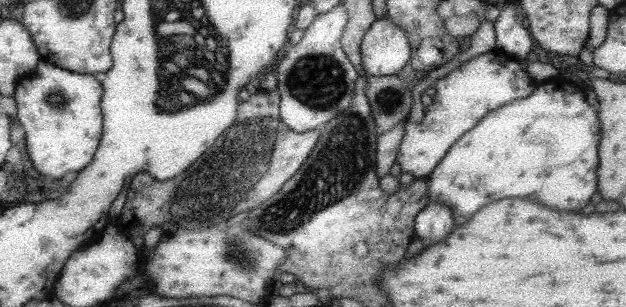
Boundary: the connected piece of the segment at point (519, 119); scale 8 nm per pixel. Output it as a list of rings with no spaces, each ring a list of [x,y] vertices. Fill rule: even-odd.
[[[554,78],[537,86],[533,94],[520,98],[519,102],[509,101],[487,114],[483,122],[475,124],[471,134],[463,134],[463,138],[447,149],[442,160],[428,174],[429,201],[449,206],[455,226],[465,224],[481,206],[501,198],[531,198],[531,202],[551,206],[551,210],[559,213],[581,210],[595,192],[595,170],[591,168],[597,168],[601,123],[597,111],[586,103],[585,95],[573,85],[574,81]]]

